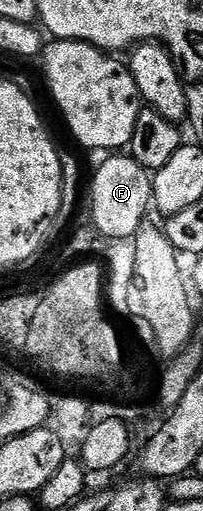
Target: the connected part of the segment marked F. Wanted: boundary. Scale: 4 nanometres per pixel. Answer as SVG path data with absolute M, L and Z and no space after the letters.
M107 156L104 158L107 159L96 168L95 175L91 178L90 225L103 233L109 240L115 240L115 238L134 239L135 233L143 227L144 221L148 217L147 209L150 211L153 206L152 175L129 156Z

